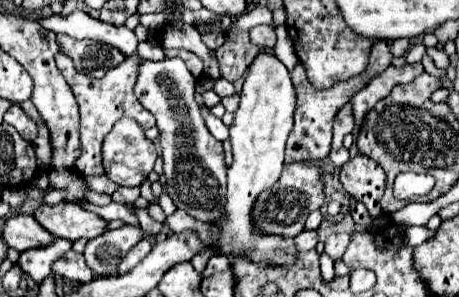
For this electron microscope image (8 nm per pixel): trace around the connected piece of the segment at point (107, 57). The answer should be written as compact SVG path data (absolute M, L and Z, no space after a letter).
M58 35L60 51L72 57L78 73L88 77L104 77L108 69L120 65L126 57L112 45L102 45L98 41L78 41L66 35Z

